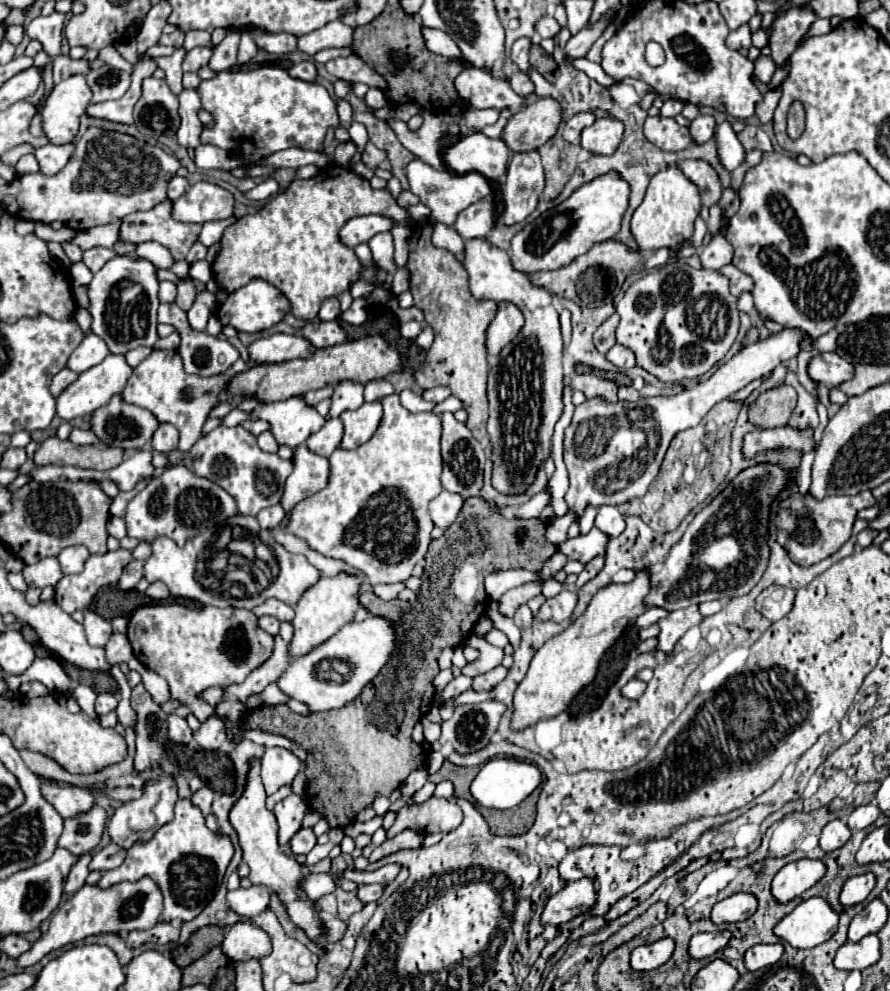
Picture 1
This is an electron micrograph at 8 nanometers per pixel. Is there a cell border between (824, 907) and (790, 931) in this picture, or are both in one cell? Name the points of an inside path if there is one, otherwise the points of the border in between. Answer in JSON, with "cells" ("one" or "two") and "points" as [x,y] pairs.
{"cells":"one","points":[[808,921]]}

